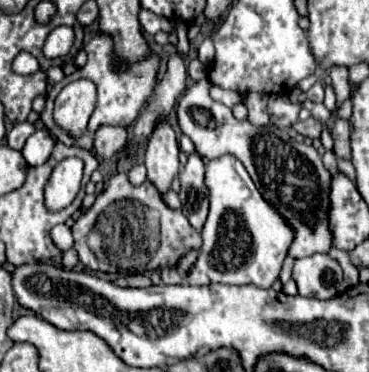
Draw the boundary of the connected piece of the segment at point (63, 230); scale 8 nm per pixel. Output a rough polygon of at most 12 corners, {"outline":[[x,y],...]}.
{"outline":[[68,225],[52,229],[52,241],[60,251],[68,251],[74,245]]}

